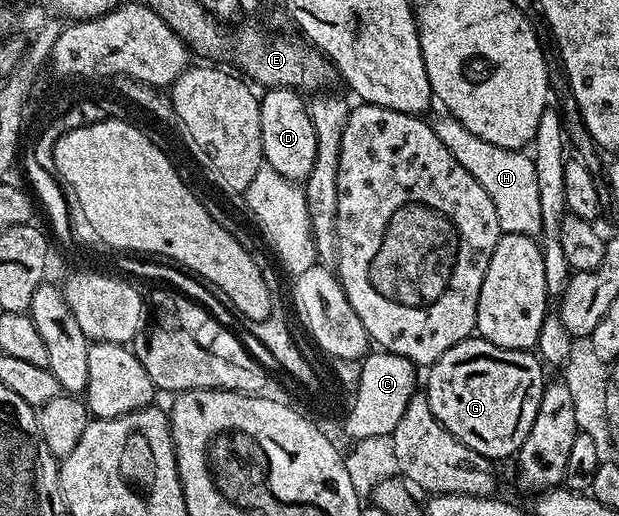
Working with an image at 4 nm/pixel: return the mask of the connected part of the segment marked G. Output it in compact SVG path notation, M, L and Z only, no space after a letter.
M474 334L452 346L435 364L429 365L430 377L427 380L425 377L424 395L430 403L432 414L457 440L476 450L476 454L498 462L505 456L513 457L532 430L542 391L548 383L547 377L542 377L542 368L543 361L533 351L501 348Z

